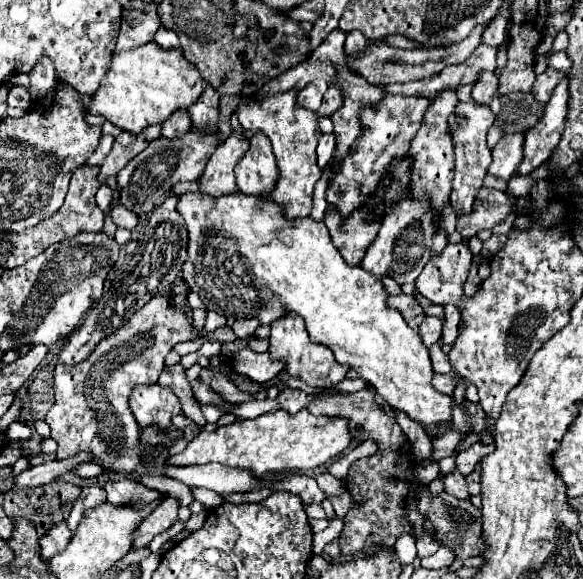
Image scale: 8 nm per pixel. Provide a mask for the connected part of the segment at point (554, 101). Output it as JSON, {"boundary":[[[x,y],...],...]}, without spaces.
{"boundary":[[[567,79],[565,83],[557,85],[557,91],[553,91],[543,119],[525,133],[523,143],[523,161],[517,167],[519,175],[529,175],[533,169],[537,169],[541,163],[549,159],[549,151],[559,143],[561,139],[561,127],[565,127],[565,107],[567,103]]]}

